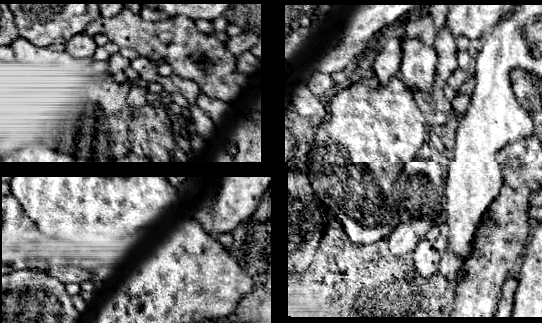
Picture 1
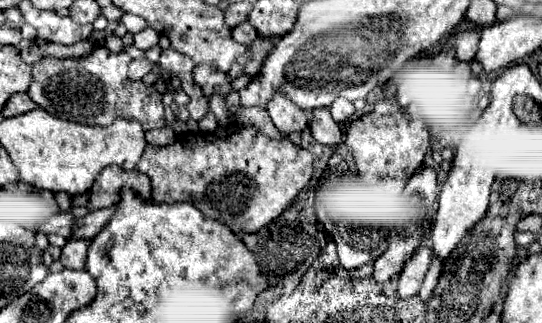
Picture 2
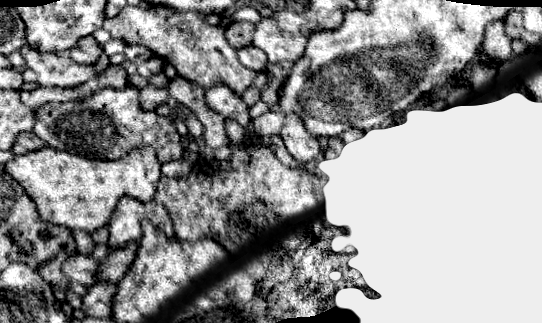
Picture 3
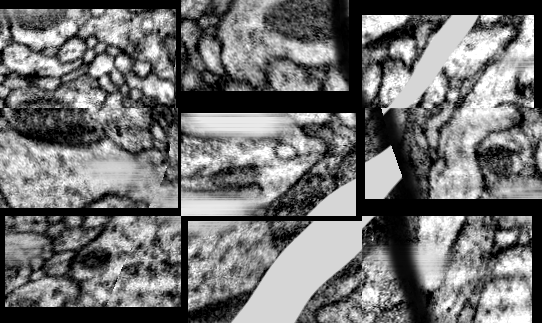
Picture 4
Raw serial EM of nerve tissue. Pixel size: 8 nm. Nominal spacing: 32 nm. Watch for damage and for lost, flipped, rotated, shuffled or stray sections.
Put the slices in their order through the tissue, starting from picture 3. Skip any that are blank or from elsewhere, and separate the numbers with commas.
3, 2, 1, 4

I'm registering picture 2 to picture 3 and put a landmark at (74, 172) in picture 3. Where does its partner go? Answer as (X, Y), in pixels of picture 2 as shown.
(62, 137)

